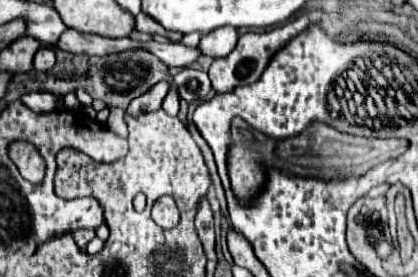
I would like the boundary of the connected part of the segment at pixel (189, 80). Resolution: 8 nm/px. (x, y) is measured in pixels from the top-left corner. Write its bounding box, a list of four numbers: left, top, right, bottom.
[173,67,211,101]

